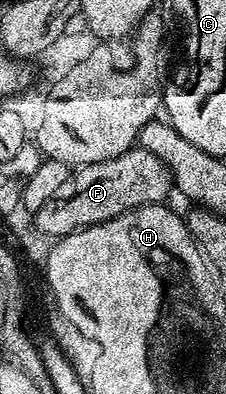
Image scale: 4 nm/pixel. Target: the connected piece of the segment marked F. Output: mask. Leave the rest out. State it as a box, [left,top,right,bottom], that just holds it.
[34,148,173,240]

